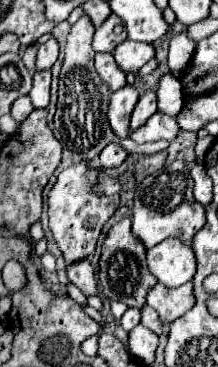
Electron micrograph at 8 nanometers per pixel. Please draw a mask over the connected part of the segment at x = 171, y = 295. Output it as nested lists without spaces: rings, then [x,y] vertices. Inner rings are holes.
[[[187,282],[175,290],[157,284],[147,296],[147,304],[159,312],[163,324],[169,324],[185,312],[189,312],[195,306],[195,302],[197,298],[193,294],[193,282]]]

